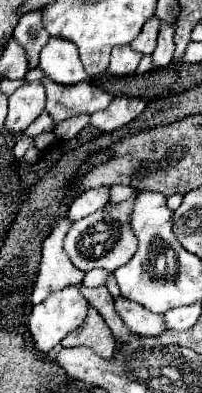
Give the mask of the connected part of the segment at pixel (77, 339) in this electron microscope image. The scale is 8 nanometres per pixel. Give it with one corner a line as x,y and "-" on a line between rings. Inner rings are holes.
89,307
89,315
87,321
75,329
75,333
69,333
63,341
63,347
77,347
77,345
85,345
91,347
97,355
101,355
103,359
111,359
115,353
115,345
117,341
111,335
111,329
107,327
107,323
103,321
103,317

